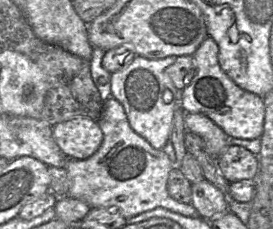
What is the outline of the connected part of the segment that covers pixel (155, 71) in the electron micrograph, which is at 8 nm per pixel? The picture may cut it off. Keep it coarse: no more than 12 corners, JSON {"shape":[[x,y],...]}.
{"shape":[[136,55],[111,74],[111,97],[153,148],[170,139],[176,60]]}

